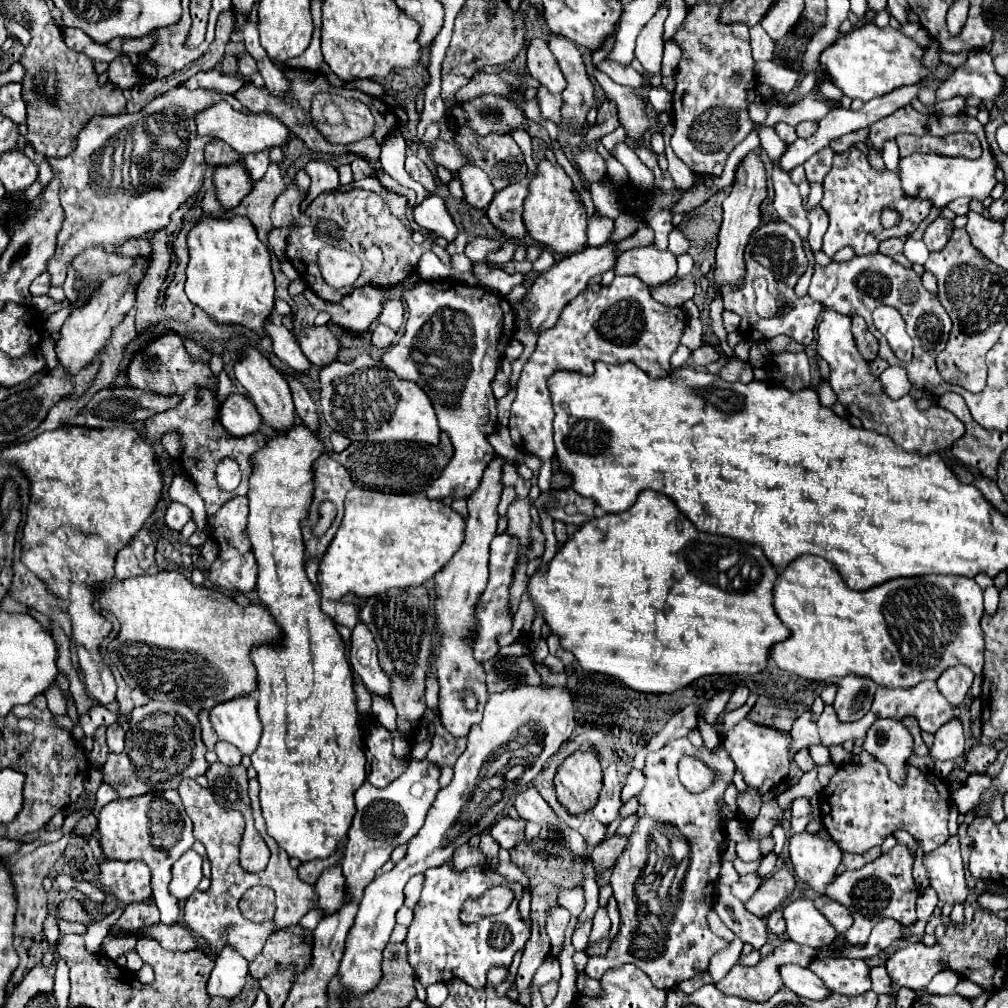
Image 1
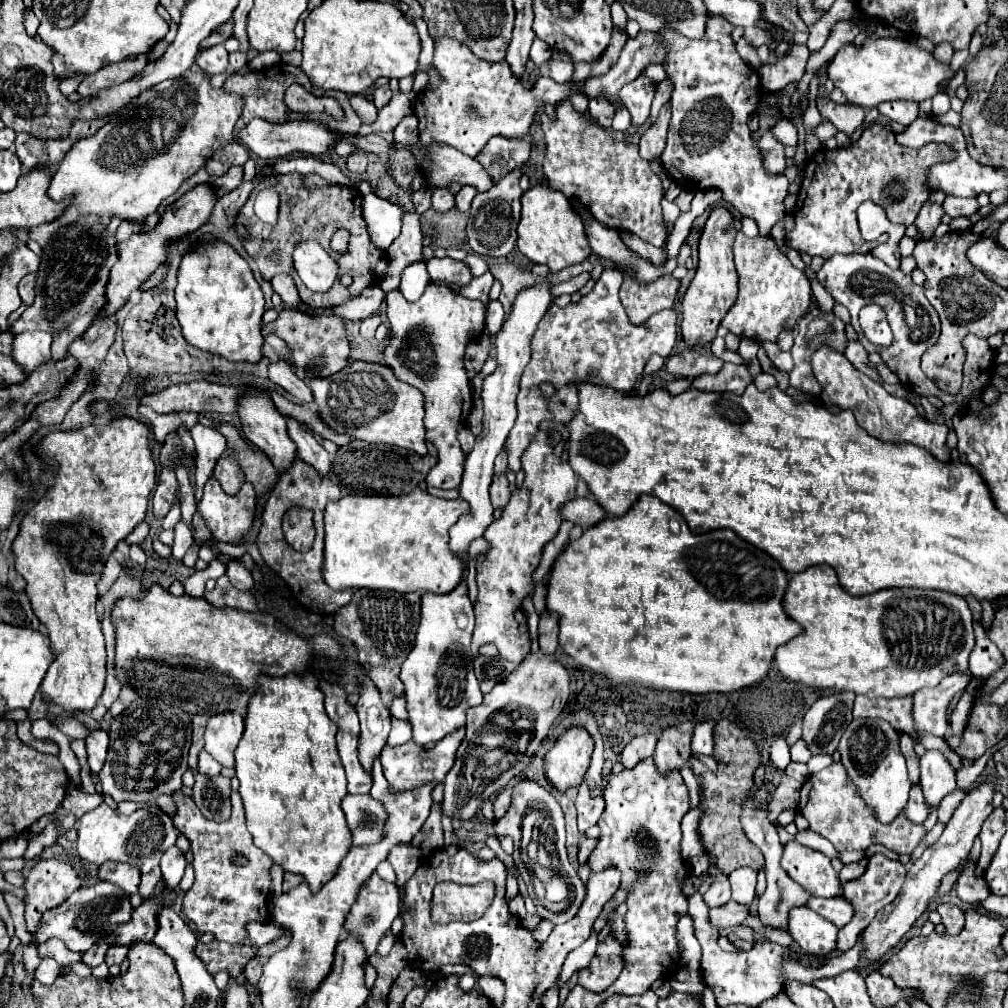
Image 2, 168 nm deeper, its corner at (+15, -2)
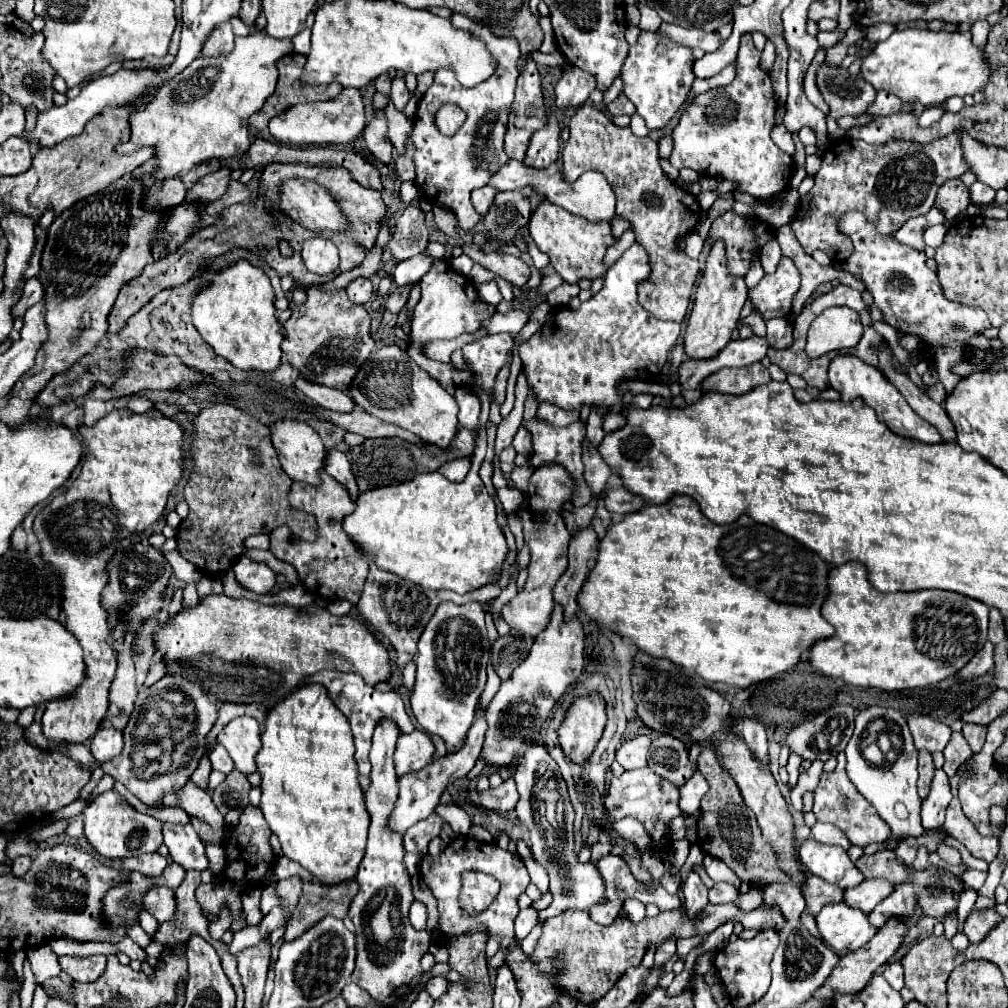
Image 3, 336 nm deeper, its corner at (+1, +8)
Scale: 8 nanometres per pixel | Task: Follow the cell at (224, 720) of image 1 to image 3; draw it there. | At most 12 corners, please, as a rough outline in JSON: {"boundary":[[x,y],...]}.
{"boundary":[[243,715],[229,721],[217,741],[235,769],[255,771],[261,725]]}

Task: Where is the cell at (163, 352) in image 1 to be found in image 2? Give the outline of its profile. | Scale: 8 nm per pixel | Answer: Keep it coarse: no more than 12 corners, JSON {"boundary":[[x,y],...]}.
{"boundary":[[221,457],[211,477],[225,493],[237,493],[243,485],[233,459]]}

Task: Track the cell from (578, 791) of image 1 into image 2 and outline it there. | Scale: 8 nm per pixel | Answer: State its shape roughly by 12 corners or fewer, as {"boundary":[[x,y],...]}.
{"boundary":[[571,727],[545,755],[549,783],[579,787],[593,739]]}

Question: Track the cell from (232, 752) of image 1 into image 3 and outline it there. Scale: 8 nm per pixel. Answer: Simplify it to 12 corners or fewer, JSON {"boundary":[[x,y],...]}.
{"boundary":[[223,745],[213,747],[209,759],[221,773],[233,771],[233,761]]}

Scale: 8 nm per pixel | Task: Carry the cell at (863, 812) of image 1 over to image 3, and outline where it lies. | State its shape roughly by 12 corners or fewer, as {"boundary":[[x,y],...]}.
{"boundary":[[845,753],[815,789],[817,821],[839,827],[853,845],[891,835],[851,785]]}

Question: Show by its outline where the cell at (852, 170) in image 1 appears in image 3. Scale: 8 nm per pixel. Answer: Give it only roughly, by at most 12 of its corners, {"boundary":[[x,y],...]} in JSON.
{"boundary":[[957,133],[927,145],[839,139],[791,229],[835,263],[861,211],[893,235],[961,177]]}

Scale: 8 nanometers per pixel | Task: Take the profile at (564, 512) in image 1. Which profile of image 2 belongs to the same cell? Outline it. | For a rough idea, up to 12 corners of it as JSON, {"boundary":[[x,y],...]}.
{"boundary":[[593,495],[569,501],[561,515],[581,527],[605,519]]}

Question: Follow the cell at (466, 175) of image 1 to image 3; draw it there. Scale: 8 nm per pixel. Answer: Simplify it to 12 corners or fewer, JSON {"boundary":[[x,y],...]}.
{"boundary":[[485,185],[471,193],[475,211],[485,215],[497,189]]}

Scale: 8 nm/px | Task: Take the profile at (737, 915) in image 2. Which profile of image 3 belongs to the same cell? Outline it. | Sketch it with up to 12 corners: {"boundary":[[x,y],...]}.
{"boundary":[[737,903],[679,909],[609,927],[585,911],[545,921],[531,955],[563,991],[595,1003],[669,935],[705,935],[737,919]]}

